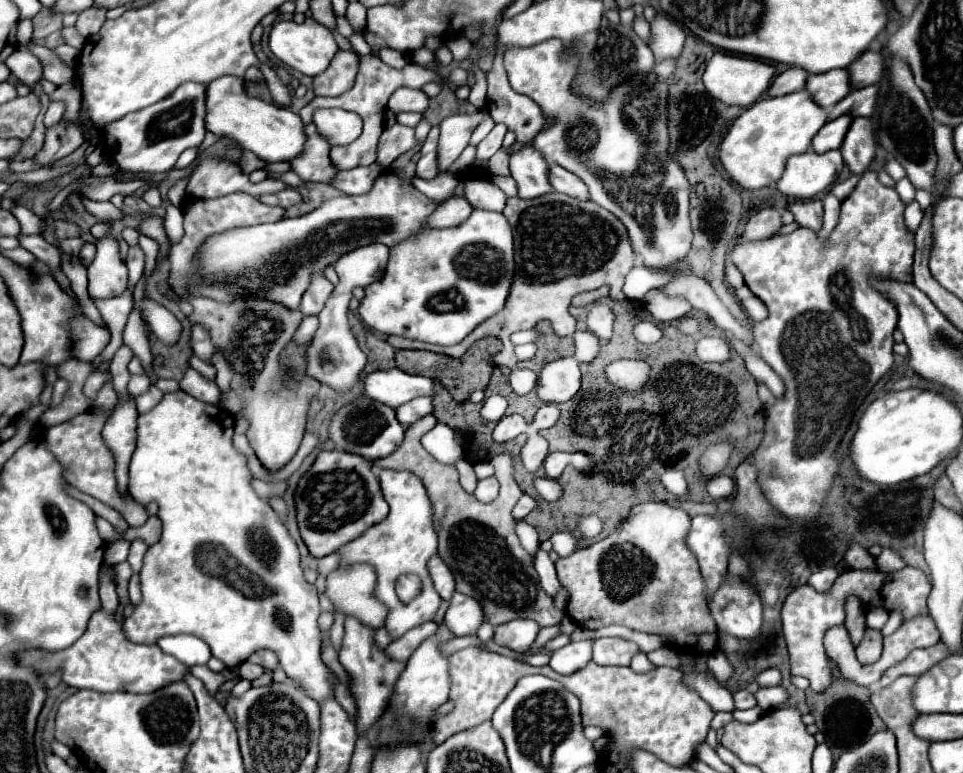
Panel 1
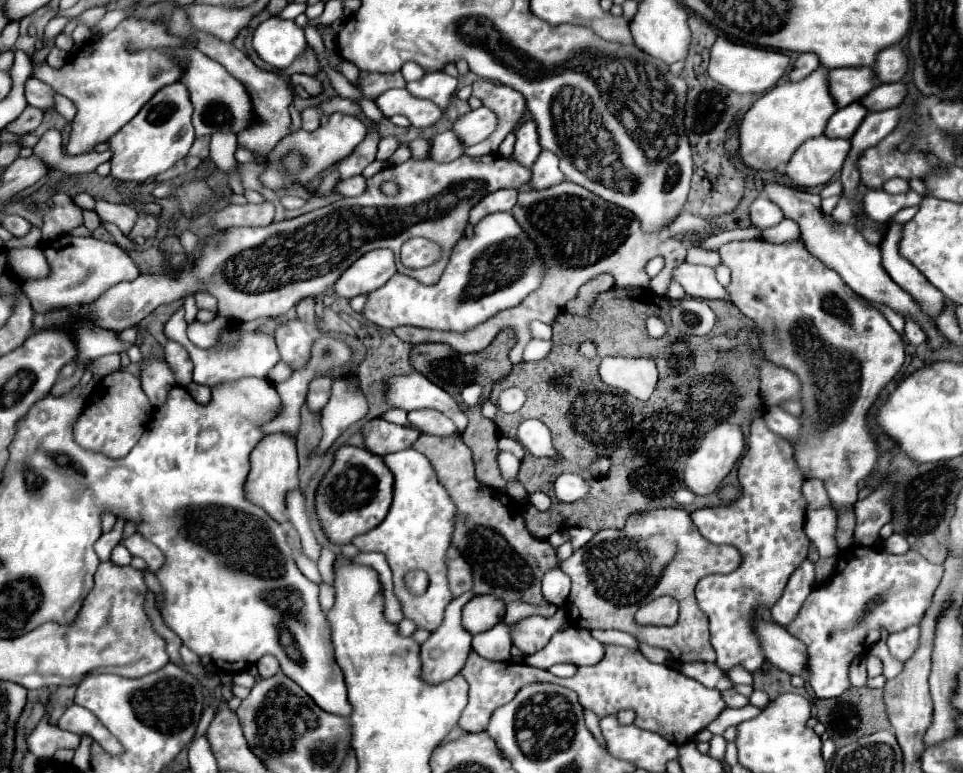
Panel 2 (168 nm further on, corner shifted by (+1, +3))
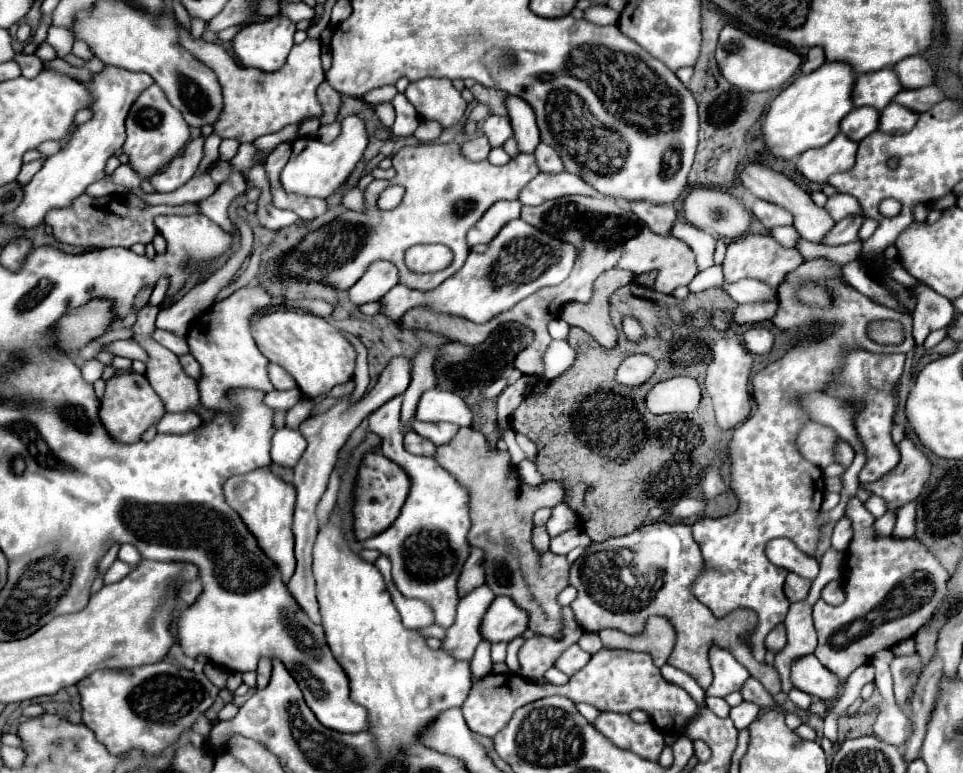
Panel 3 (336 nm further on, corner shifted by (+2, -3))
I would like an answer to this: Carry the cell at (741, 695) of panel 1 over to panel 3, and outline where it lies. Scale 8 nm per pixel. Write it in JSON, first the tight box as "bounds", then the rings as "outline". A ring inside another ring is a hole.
{"bounds":[706,698,730,718],"outline":[[[706,698],[706,706],[708,706],[714,714],[718,714],[718,716],[722,716],[722,718],[726,718],[726,716],[730,714],[730,704],[728,704],[724,698]]]}

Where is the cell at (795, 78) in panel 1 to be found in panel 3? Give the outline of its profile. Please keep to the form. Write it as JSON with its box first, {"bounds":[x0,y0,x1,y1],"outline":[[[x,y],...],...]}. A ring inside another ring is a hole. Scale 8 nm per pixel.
{"bounds":[800,48,826,74],"outline":[[[810,48],[808,54],[806,54],[806,58],[804,58],[804,64],[800,66],[800,72],[802,74],[810,74],[816,68],[820,68],[824,62],[826,62],[826,58],[824,58],[822,48]]]}

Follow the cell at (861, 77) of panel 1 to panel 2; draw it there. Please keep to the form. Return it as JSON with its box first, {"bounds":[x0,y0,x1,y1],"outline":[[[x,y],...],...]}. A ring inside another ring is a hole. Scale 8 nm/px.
{"bounds":[873,46,909,84],"outline":[[[899,46],[885,48],[885,50],[879,52],[873,70],[875,70],[875,76],[877,76],[879,84],[899,82],[909,70],[909,58]]]}

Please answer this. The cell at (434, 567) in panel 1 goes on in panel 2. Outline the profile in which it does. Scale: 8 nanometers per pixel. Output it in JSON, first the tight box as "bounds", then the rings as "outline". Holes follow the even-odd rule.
{"bounds":[447,546,473,596],"outline":[[[455,546],[449,548],[447,552],[447,566],[449,566],[449,588],[453,592],[453,596],[461,596],[463,592],[471,590],[471,582],[473,582],[473,574],[471,574],[471,566],[469,562],[459,554],[459,550],[455,550]]]}

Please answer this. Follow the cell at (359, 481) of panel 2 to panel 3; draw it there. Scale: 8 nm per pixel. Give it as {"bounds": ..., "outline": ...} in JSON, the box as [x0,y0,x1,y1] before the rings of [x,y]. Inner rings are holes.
{"bounds":[352,452,408,542],"outline":[[[368,452],[362,456],[362,462],[358,466],[358,474],[356,474],[356,482],[354,482],[354,508],[352,508],[352,516],[354,516],[354,538],[358,542],[380,534],[382,530],[386,530],[400,514],[400,508],[406,500],[408,494],[408,476],[404,474],[404,470],[390,462],[386,456],[382,454],[374,454]]]}

